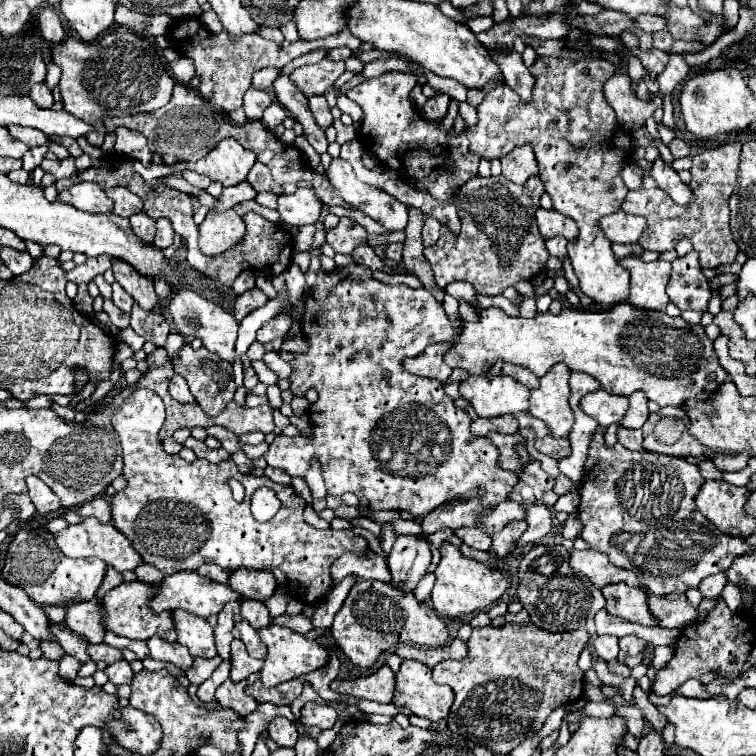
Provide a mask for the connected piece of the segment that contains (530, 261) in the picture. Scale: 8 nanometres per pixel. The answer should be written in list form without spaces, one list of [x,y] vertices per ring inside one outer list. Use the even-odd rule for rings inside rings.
[[[504,176],[470,178],[456,196],[456,208],[462,222],[460,236],[452,236],[450,230],[442,226],[440,240],[434,246],[424,248],[436,284],[444,288],[454,280],[466,280],[478,294],[496,296],[520,280],[534,278],[550,256],[534,216],[540,208],[542,194],[544,188],[538,176],[532,176],[524,186],[518,186]]]

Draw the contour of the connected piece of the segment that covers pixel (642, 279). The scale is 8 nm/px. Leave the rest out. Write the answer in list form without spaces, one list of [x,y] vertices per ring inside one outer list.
[[[640,256],[622,258],[620,264],[630,272],[630,296],[628,302],[642,310],[666,310],[668,294],[666,284],[670,280],[670,262],[642,262]]]

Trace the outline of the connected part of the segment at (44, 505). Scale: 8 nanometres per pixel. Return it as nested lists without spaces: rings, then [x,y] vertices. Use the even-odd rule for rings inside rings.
[[[28,476],[26,486],[28,486],[28,496],[30,496],[32,504],[36,506],[38,514],[52,514],[52,512],[60,510],[58,496],[40,478]]]

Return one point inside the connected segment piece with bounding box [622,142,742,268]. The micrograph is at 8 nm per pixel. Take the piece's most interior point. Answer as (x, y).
(705, 220)

